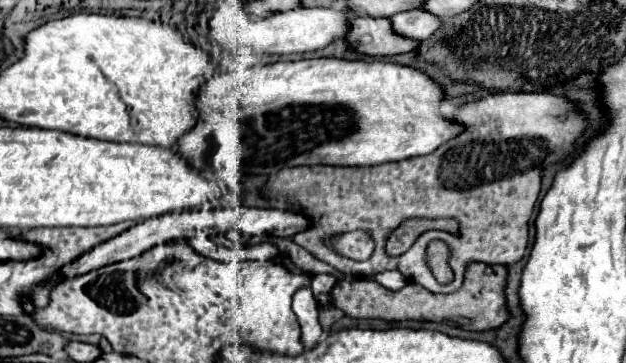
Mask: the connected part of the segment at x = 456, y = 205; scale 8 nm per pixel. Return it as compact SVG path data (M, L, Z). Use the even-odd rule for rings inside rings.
M495 93L477 103L465 105L459 113L455 113L455 119L463 121L467 125L467 131L427 157L405 159L401 163L383 163L377 167L335 167L335 165L283 167L277 175L269 179L263 193L267 197L281 197L299 203L301 207L299 211L311 217L315 225L295 235L293 240L317 259L339 269L341 273L373 277L381 271L397 269L401 271L403 277L423 285L431 293L455 293L463 283L467 265L475 261L483 261L487 265L495 263L511 265L523 259L529 241L529 219L541 191L539 149L555 151L555 157L569 157L575 151L575 143L585 135L589 127L589 119L577 103L573 105L571 101L567 101L567 97L551 93L513 93L513 95ZM537 107L543 107L543 113L535 113ZM405 219L457 219L459 235L451 235L447 231L425 231L423 235L419 235L419 239L407 253L391 257L385 253L385 243L391 231L397 229ZM355 229L367 229L375 241L375 253L367 261L355 263L353 259L340 256L329 248L324 240ZM433 239L443 239L453 249L455 279L449 285L441 285L427 263L427 245Z

